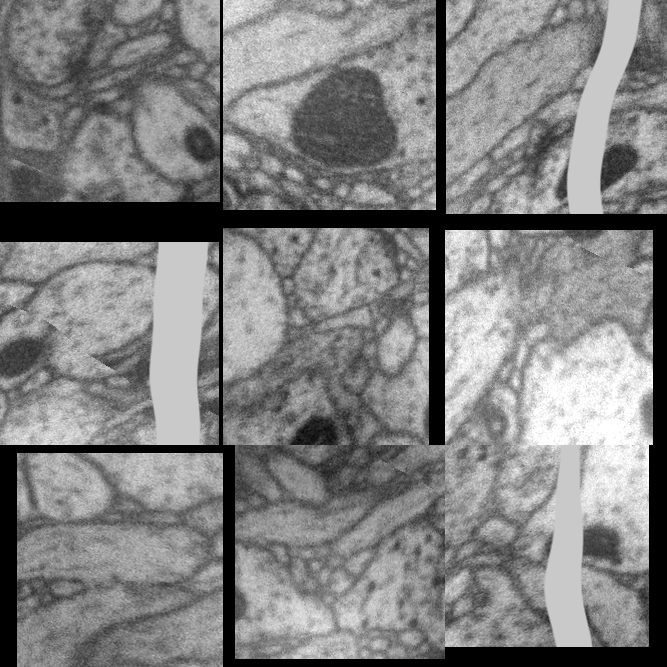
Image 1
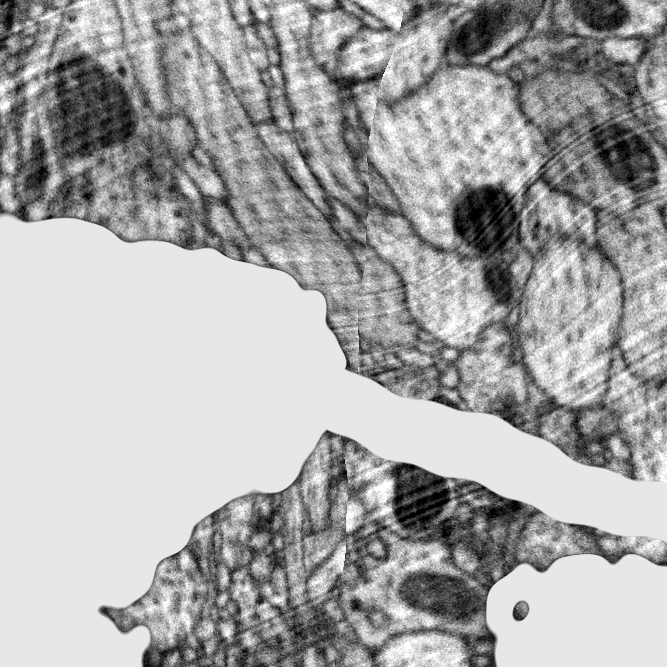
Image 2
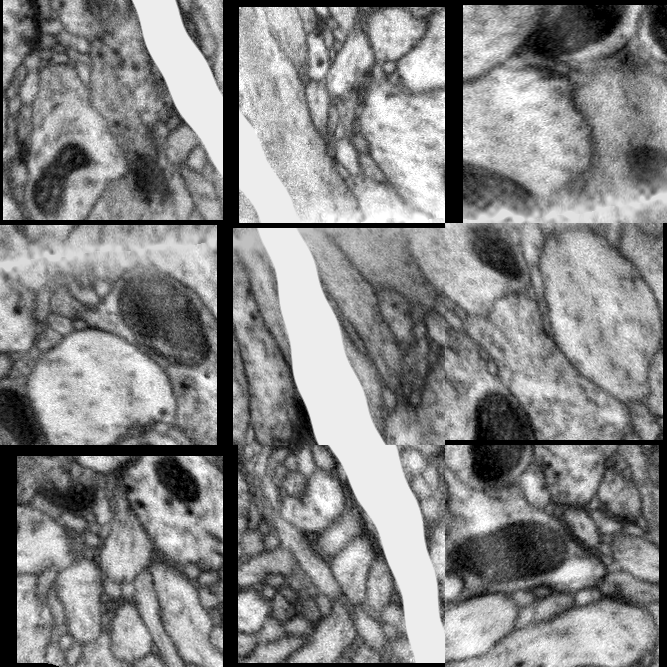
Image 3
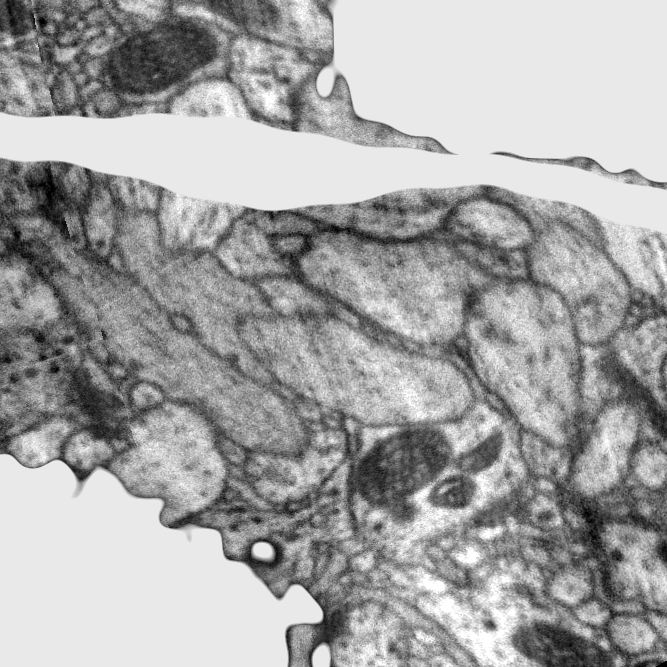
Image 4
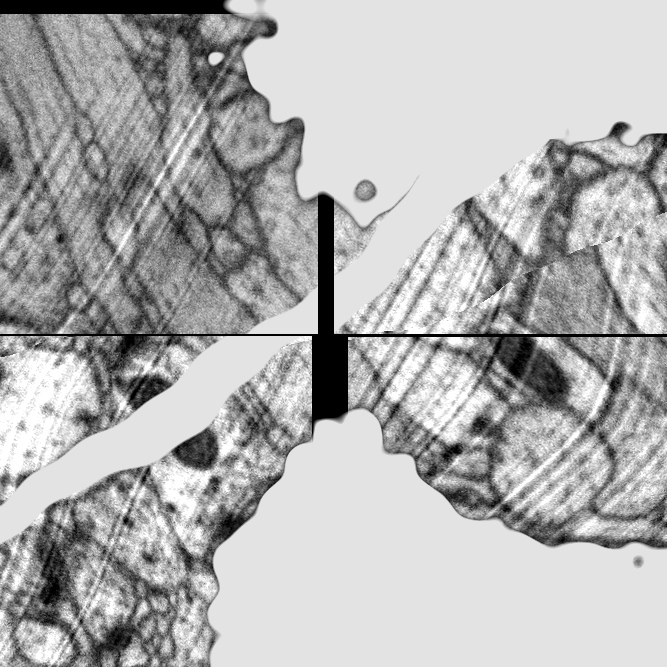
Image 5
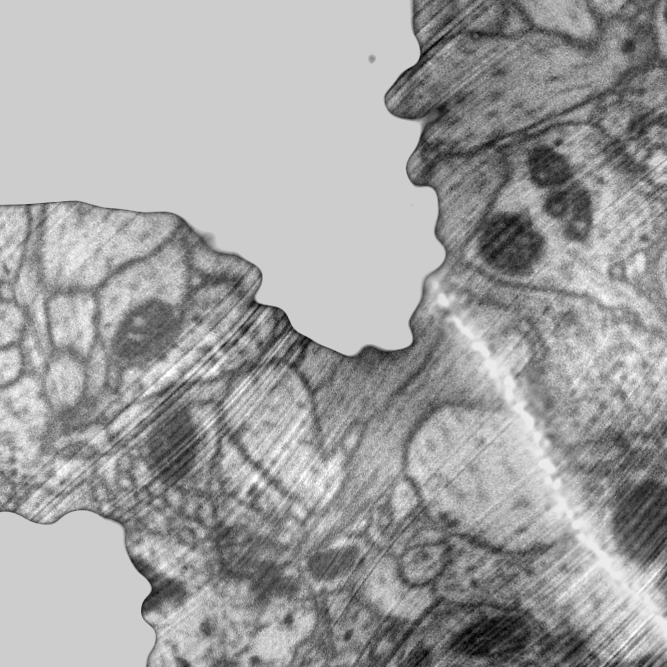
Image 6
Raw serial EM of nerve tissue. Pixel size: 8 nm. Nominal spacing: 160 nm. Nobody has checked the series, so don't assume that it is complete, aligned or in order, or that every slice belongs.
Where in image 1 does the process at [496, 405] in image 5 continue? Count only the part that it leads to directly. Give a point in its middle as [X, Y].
[45, 427]

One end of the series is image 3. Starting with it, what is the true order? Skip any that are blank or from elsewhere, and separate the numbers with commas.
3, 2, 1, 5, 4, 6

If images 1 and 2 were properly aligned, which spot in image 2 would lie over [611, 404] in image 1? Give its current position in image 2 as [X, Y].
[490, 168]

